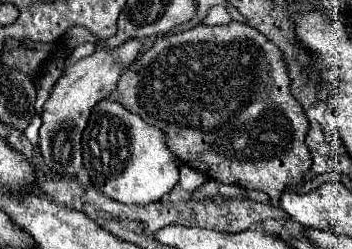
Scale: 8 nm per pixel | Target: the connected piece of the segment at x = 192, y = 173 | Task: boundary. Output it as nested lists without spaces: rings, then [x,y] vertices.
[[[182,166],[182,168],[180,168],[180,182],[178,182],[178,184],[180,184],[184,190],[192,192],[192,190],[196,190],[198,186],[202,186],[204,180],[206,180],[206,176],[200,174],[200,172],[196,172],[196,170],[192,170],[190,166]]]

